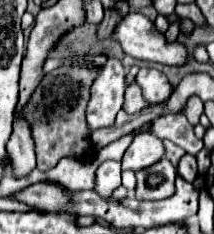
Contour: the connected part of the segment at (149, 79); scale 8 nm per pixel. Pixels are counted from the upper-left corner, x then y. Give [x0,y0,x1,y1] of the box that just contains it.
[136,67,172,103]

